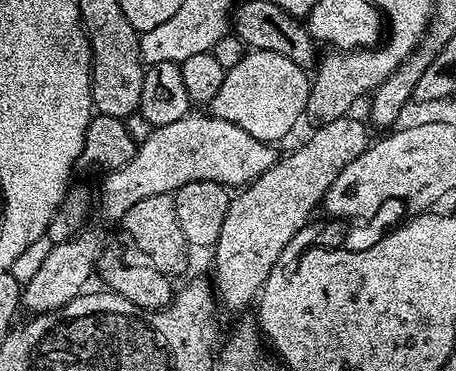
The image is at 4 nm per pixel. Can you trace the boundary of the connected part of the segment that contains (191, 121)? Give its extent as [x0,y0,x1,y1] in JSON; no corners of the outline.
[95,114,279,222]

